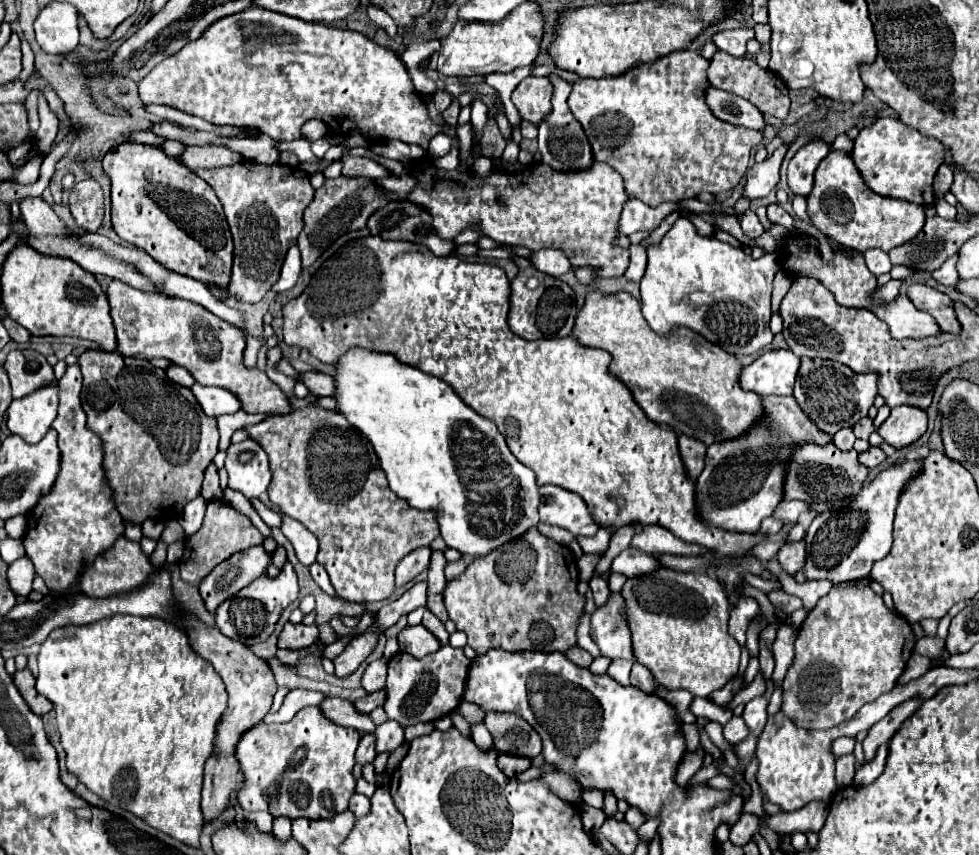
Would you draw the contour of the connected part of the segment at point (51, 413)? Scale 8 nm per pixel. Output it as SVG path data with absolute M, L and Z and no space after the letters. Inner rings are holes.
M51 384L21 400L13 400L7 410L7 428L27 444L37 444L49 432L57 416L57 392L57 384Z

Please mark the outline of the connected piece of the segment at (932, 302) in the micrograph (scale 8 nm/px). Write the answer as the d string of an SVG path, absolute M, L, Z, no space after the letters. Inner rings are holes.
M911 284L907 288L907 296L917 310L931 314L943 332L951 332L951 334L961 332L961 326L953 312L953 300L947 294L929 288L925 284Z

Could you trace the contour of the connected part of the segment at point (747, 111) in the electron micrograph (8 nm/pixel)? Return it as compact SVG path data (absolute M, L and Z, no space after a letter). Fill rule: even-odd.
M707 86L705 102L709 104L713 116L717 116L719 120L727 120L729 124L737 124L737 126L745 126L753 130L763 130L765 126L763 114L751 102L735 96L733 92Z

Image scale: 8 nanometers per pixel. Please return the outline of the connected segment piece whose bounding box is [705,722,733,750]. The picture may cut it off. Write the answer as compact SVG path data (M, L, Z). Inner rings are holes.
M709 722L707 726L705 726L705 730L707 730L707 734L709 734L709 738L713 740L713 744L717 746L717 748L721 748L721 750L731 750L733 746L731 744L727 744L725 740L723 740L723 734L721 734L721 724L717 724L717 722Z

